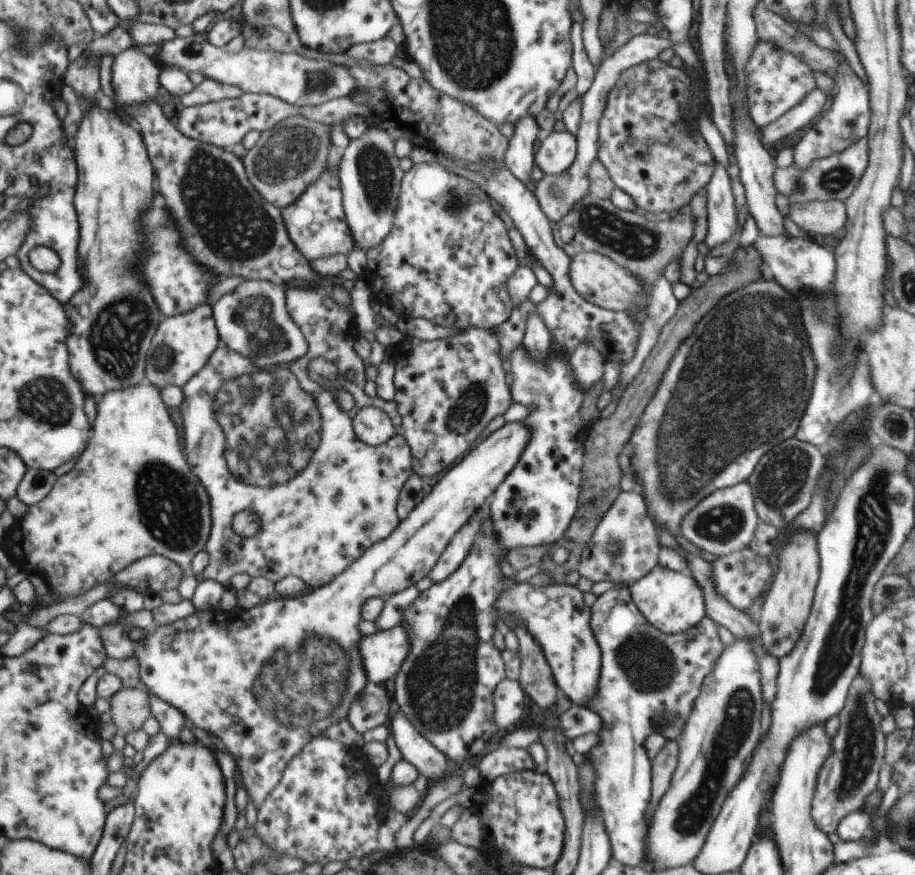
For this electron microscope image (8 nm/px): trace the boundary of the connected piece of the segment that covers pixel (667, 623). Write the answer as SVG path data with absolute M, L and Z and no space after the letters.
M656 565L644 578L628 588L633 601L649 622L664 634L678 634L693 629L707 616L705 592L693 575Z

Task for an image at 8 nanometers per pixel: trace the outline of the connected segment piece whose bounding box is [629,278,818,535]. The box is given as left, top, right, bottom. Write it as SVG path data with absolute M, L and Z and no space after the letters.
M762 278L718 300L675 351L654 398L635 427L629 441L633 452L631 474L635 490L644 498L648 516L656 528L662 526L670 534L677 535L686 514L694 510L698 502L715 490L748 482L762 456L798 430L813 396L818 370L810 356L804 326L798 320L800 306L794 302L792 294L782 288L776 280Z

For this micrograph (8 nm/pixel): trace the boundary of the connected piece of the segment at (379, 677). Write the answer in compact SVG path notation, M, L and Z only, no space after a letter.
M404 626L379 630L361 641L360 651L368 671L368 683L384 685L396 676L410 650Z

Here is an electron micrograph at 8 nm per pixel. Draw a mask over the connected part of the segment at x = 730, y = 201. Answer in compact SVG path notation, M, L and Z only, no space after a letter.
M714 160L714 172L706 190L708 229L703 242L712 249L724 242L730 242L738 232L732 184L726 168L718 164L718 160Z

